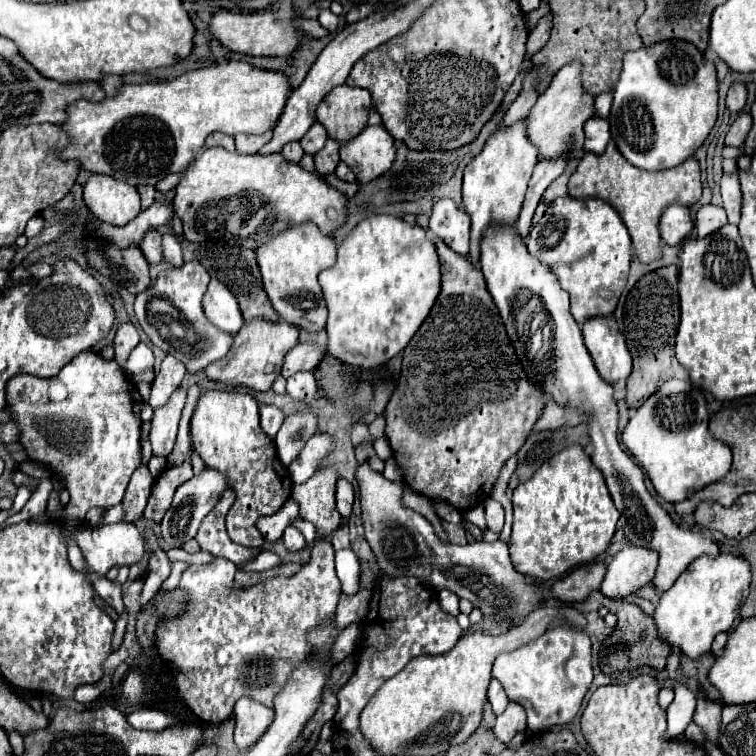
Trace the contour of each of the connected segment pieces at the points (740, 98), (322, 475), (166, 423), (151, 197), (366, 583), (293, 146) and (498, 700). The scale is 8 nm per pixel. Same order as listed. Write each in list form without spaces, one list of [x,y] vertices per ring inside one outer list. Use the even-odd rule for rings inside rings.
[[[733,83],[727,93],[727,107],[729,111],[741,111],[747,99],[747,89],[743,83]]]
[[[323,467],[307,483],[293,487],[293,499],[299,503],[299,517],[317,527],[317,539],[331,535],[341,523],[341,515],[335,509],[335,483],[335,469]]]
[[[177,389],[165,407],[155,409],[153,419],[151,419],[151,433],[149,433],[149,439],[153,445],[153,455],[167,457],[173,451],[185,397],[187,397],[187,391]]]
[[[141,185],[139,187],[139,195],[141,195],[141,209],[147,209],[155,201],[155,187]]]
[[[361,571],[361,585],[359,585],[357,595],[353,595],[349,599],[345,595],[341,595],[339,607],[337,607],[337,617],[335,617],[337,629],[345,629],[349,623],[363,621],[363,617],[367,613],[367,601],[371,595],[371,579],[373,579],[373,575],[369,571]]]
[[[295,141],[295,143],[289,143],[289,145],[285,145],[283,147],[283,151],[281,151],[281,155],[287,159],[287,161],[291,161],[291,163],[297,163],[301,157],[304,155],[303,149],[301,149],[301,145]]]
[[[491,679],[489,691],[487,691],[487,699],[489,699],[495,715],[501,715],[505,711],[507,703],[509,703],[509,699],[507,699],[507,695],[505,695],[505,691],[503,691],[503,687],[501,687],[501,683],[497,679]]]

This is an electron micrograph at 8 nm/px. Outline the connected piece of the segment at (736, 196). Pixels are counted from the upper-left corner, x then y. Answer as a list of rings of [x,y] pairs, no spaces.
[[[739,169],[733,173],[723,173],[721,177],[721,195],[723,195],[723,207],[727,211],[729,223],[739,223],[741,213],[741,189],[739,189]]]

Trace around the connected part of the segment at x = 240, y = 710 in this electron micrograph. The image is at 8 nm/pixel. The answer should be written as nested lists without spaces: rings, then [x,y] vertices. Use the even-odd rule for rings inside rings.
[[[243,697],[235,705],[235,719],[237,719],[235,743],[239,751],[245,753],[247,747],[251,747],[253,743],[257,743],[257,739],[261,739],[269,723],[273,723],[273,711],[253,699]]]

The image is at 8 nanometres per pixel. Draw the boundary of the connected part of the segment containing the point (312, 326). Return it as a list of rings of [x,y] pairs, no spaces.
[[[313,223],[295,225],[275,235],[269,243],[257,249],[257,263],[263,277],[263,287],[273,303],[273,309],[293,327],[305,329],[307,333],[319,333],[327,323],[327,307],[317,283],[317,275],[323,269],[333,267],[337,245],[331,237],[323,235]]]

